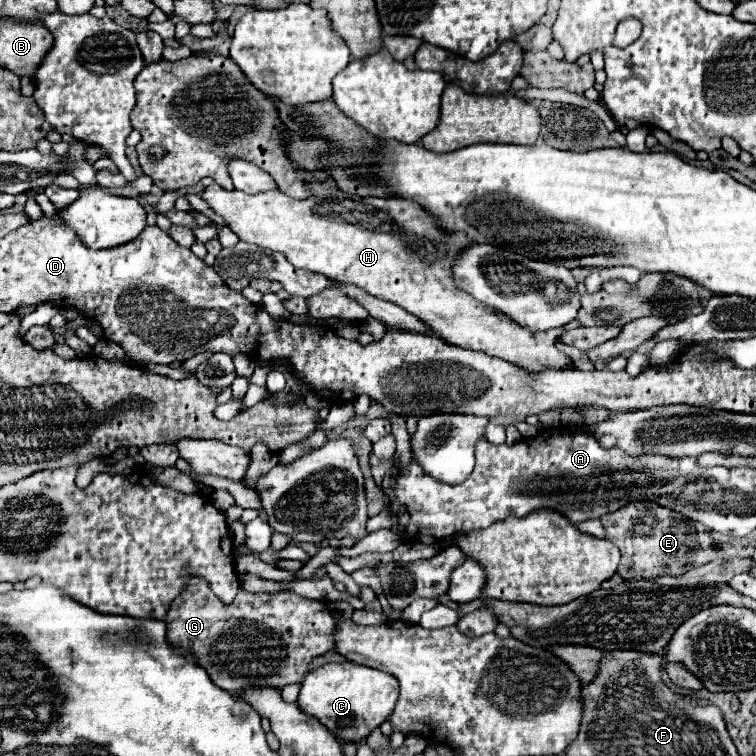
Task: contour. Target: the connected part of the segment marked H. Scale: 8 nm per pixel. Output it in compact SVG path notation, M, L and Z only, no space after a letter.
M211 183L207 189L199 193L199 197L219 215L225 219L225 223L231 227L231 231L247 243L253 243L257 247L265 247L271 251L283 251L283 255L299 269L307 269L313 273L321 273L331 281L339 283L351 283L367 293L395 303L407 313L423 319L423 323L431 325L433 331L437 331L447 343L459 345L463 349L483 351L491 357L507 359L509 363L521 365L527 371L543 371L543 369L565 369L565 365L571 361L565 353L555 349L554 342L563 332L582 327L577 320L559 328L549 329L543 333L527 331L525 327L519 327L507 315L483 305L481 301L473 299L469 293L457 289L451 283L451 259L467 247L471 241L467 235L447 235L445 231L439 231L435 227L435 219L431 219L419 205L407 203L403 199L379 199L379 197L359 197L351 193L339 191L337 197L307 197L307 199L293 199L279 189L265 191L265 193L243 193L243 191L227 191L219 187L217 183Z

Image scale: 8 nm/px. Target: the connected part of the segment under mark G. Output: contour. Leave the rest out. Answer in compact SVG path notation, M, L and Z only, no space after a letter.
M203 581L191 583L169 607L169 613L165 617L169 631L167 639L175 647L183 647L187 653L195 657L195 663L201 665L211 681L229 691L231 695L241 695L247 687L273 687L283 689L289 683L301 683L307 675L309 663L325 655L335 647L335 631L337 631L337 619L329 613L329 607L325 601L307 599L293 591L281 591L281 593L249 593L241 589L237 597L231 603L223 603L219 597L215 597Z

